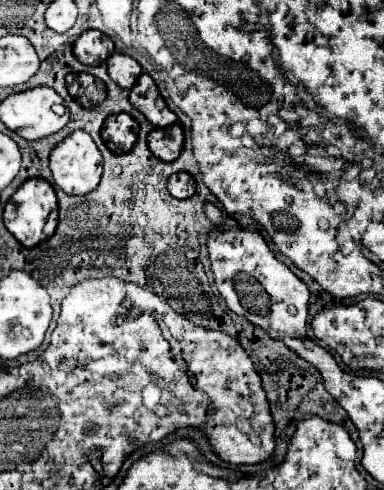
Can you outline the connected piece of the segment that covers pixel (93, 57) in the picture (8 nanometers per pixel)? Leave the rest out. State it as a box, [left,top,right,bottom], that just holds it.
[74,30,114,66]

